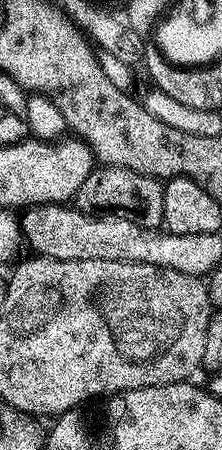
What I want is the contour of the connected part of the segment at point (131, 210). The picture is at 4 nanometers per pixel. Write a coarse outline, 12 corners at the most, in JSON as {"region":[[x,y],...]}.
{"region":[[123,166],[94,167],[75,206],[157,230],[165,185]]}

